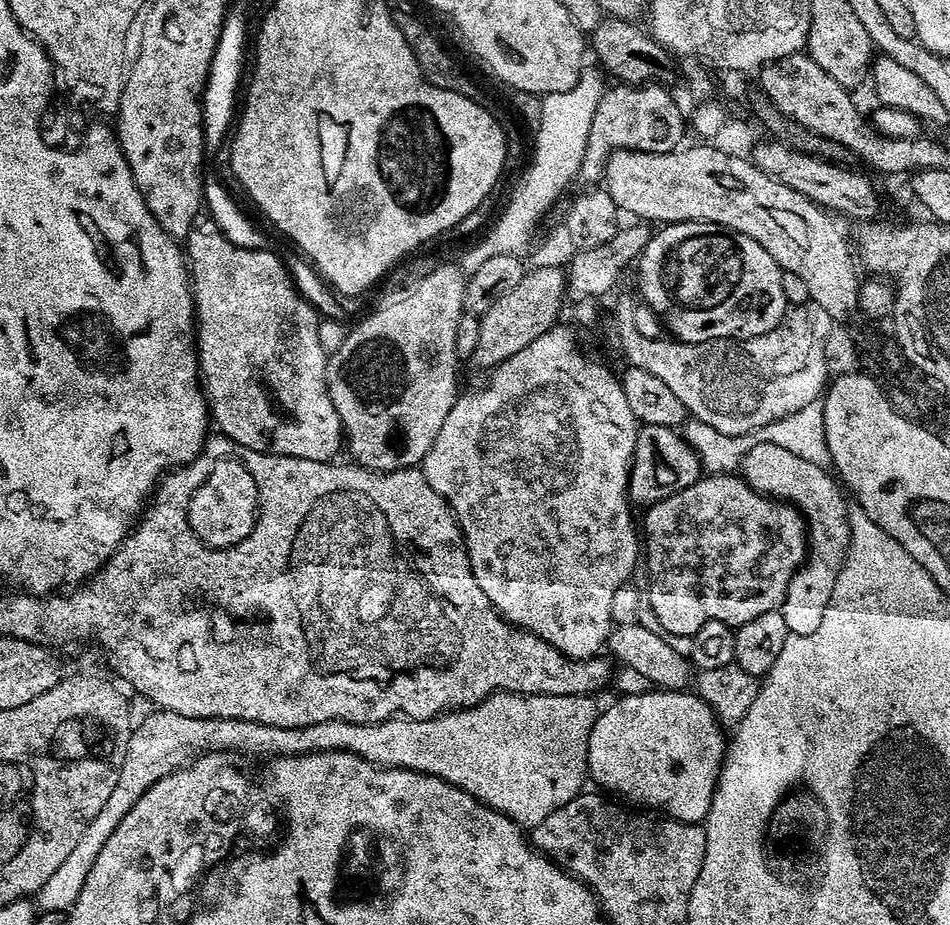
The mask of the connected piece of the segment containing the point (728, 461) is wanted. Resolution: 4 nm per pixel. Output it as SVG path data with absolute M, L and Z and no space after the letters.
M818 402L807 404L800 411L792 415L783 416L782 419L774 420L759 428L755 433L749 432L746 435L726 435L721 428L715 428L712 424L706 423L699 418L689 419L682 430L682 435L689 445L695 449L700 458L701 467L710 474L730 474L735 471L754 445L768 443L781 446L782 449L798 454L808 462L818 466L819 469L830 470L832 459L829 454L829 446L825 441L825 426L823 405Z

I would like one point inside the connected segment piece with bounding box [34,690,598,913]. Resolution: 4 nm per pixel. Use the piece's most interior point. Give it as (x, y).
(527, 754)

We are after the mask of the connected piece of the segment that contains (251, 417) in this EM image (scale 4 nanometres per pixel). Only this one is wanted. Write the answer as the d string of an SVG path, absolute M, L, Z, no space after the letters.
M204 218L189 230L186 243L186 260L190 265L190 291L192 302L196 310L194 321L194 343L196 345L196 362L198 365L198 376L202 381L202 391L205 400L208 401L208 410L211 419L220 427L219 431L223 435L229 436L232 440L237 440L242 446L253 448L255 452L273 451L283 456L298 456L300 458L310 458L311 460L331 461L336 451L342 448L342 429L338 410L334 410L334 402L328 393L328 356L322 348L318 338L318 328L321 321L319 315L312 309L312 304L308 300L300 297L300 292L296 289L296 284L292 281L292 276L288 273L288 268L269 250L242 249L236 248L233 242L227 240L215 222L211 218Z

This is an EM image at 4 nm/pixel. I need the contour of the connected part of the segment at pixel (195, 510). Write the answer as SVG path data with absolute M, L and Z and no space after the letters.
M218 464L203 477L200 485L188 494L188 524L197 538L210 549L229 548L239 542L248 528L254 502L254 486L250 476L236 464Z

